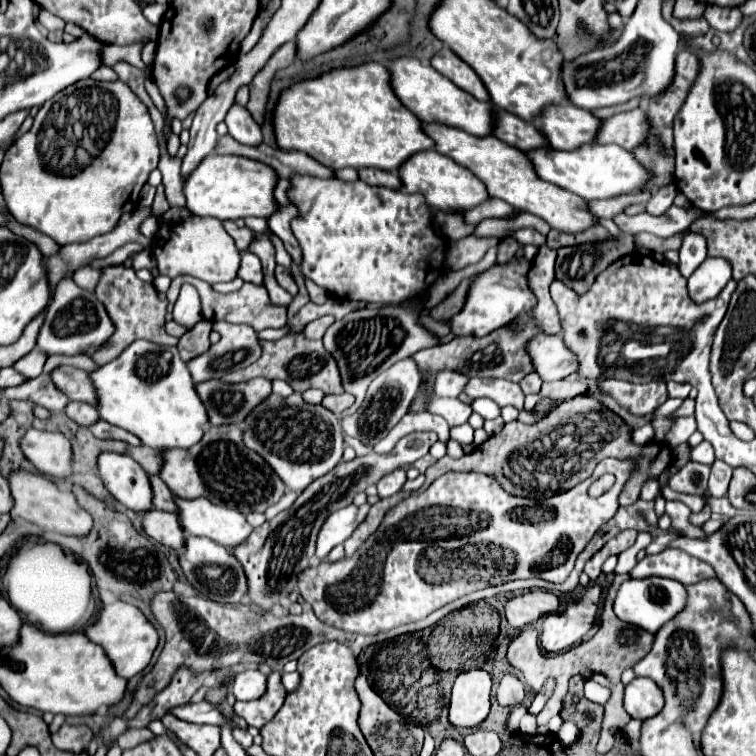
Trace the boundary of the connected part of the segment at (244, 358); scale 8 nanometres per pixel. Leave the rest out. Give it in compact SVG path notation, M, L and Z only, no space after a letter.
M221 322L221 340L205 354L187 362L195 384L219 380L233 370L253 364L261 356L261 346L255 330L247 324Z

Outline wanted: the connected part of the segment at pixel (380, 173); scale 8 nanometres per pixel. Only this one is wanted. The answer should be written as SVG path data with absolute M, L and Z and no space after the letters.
M361 168L359 178L371 186L383 186L383 188L391 188L391 190L401 188L401 178L397 172L385 172L385 170L377 170L377 168Z

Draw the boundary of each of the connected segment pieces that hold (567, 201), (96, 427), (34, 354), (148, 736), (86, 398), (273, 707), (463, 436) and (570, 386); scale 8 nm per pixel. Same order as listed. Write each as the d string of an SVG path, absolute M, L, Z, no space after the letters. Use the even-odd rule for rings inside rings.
M423 124L423 128L435 140L435 150L451 156L455 162L471 170L487 186L491 198L501 198L517 210L531 212L543 218L553 230L561 230L567 234L583 232L599 224L599 218L589 210L589 202L585 198L541 180L533 168L533 162L525 156L525 152L517 150L515 146L509 146L495 136L477 138L445 124Z
M99 418L95 424L91 424L91 426L89 426L89 430L91 430L97 438L113 438L113 440L123 440L123 442L133 444L133 446L139 446L139 444L141 444L141 440L139 440L137 436L133 436L133 434L129 434L127 430L121 430L121 428L117 428L117 426L113 426L113 424L105 422L103 418Z
M33 348L27 356L19 358L17 364L13 364L13 368L15 368L17 372L21 372L23 376L27 376L27 378L35 378L35 376L41 374L45 360L47 360L47 356L41 354L37 348Z
M129 728L129 730L125 730L125 732L119 736L117 746L119 746L121 750L125 750L125 748L135 748L135 746L139 746L141 742L149 742L149 740L153 740L153 738L155 738L155 734L153 734L149 728L145 728L145 730L133 730L133 728Z
M63 366L61 370L53 370L51 374L55 386L65 392L69 400L81 400L91 406L97 406L97 390L83 370L73 370L71 366Z
M271 672L267 690L261 698L248 702L236 701L233 708L239 716L243 716L247 720L247 724L263 727L277 714L277 710L283 706L285 698L287 698L287 690L281 682L281 672Z
M467 422L461 426L453 426L449 430L449 438L457 440L459 444L471 444L473 442L473 428Z
M559 380L543 383L540 390L540 396L550 397L553 399L572 399L577 395L588 392L588 390L589 387L587 383Z

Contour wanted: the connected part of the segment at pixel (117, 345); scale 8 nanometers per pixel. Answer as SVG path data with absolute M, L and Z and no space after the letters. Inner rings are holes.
M113 264L113 266L105 266L101 268L101 278L99 284L95 288L95 294L99 298L99 302L103 302L103 306L107 308L109 318L115 324L115 332L113 338L109 338L91 358L97 364L105 364L111 362L113 358L117 358L129 344L133 344L135 340L149 340L159 344L159 330L165 330L165 312L167 312L167 302L163 302L155 290L155 286L151 282L143 282L137 278L135 268L133 266L125 266L125 264Z

